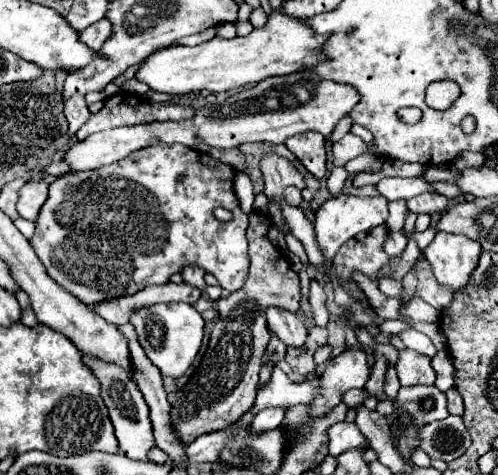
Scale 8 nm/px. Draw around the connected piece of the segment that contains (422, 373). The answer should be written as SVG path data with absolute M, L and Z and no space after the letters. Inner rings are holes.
M412 349L400 351L396 371L398 371L398 379L400 379L402 387L428 385L428 383L434 383L434 379L436 379L434 369L430 367L430 359Z

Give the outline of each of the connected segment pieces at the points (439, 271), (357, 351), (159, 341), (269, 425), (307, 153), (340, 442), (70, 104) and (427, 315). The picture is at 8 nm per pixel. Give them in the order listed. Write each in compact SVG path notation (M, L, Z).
M438 231L432 243L424 249L424 255L432 265L436 279L458 291L468 283L470 273L476 269L480 251L482 247L474 239Z
M352 328L346 329L346 343L350 349L342 351L336 355L328 365L326 371L320 377L322 385L322 395L312 401L312 413L316 417L326 415L336 403L340 403L340 395L346 389L364 389L370 367L368 367L368 357L364 349L358 345L355 331Z
M160 303L144 307L132 315L130 323L138 333L138 341L148 359L160 369L162 377L170 379L180 379L188 371L204 337L204 321L200 313L188 303Z
M272 407L272 409L260 411L260 415L256 415L256 419L250 425L252 435L258 435L258 433L266 433L266 431L276 429L282 423L284 411L286 411L286 407L276 407L276 409Z
M308 131L308 133L304 133L304 135L294 135L292 139L286 139L284 145L298 157L298 161L300 161L318 181L324 179L324 175L326 175L324 135Z
M340 421L328 429L328 453L332 457L344 453L346 449L354 449L360 445L364 447L366 443L368 443L366 437L360 435L360 429L354 423Z
M84 97L68 99L64 103L64 115L70 123L70 135L74 135L78 131L78 127L82 127L84 121L90 117L90 111L88 111L88 105L86 105Z
M414 295L404 305L404 309L400 309L400 315L402 319L408 319L408 321L428 321L428 323L438 323L438 317L440 317L440 313L432 309L432 305L428 305L418 295Z

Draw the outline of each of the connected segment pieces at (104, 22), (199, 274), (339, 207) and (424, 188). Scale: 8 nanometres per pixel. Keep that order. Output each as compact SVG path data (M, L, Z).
M104 17L104 19L96 21L92 27L86 27L86 29L82 31L80 39L82 39L88 47L100 51L102 45L104 45L104 41L106 41L110 35L112 35L112 23Z
M184 267L182 277L188 285L204 291L206 289L206 281L204 281L204 271L200 271L200 267Z
M342 195L342 197L336 197L336 199L328 199L324 201L318 211L316 211L316 219L314 219L314 225L316 225L316 237L320 241L320 247L324 251L324 257L326 259L326 271L332 261L336 251L352 237L356 237L358 233L362 231L368 231L376 225L382 225L386 223L388 219L388 201L384 197L354 197L354 195Z
M400 177L380 179L376 183L376 187L378 187L378 191L388 201L394 201L394 199L410 199L410 197L420 195L420 193L436 193L434 185L428 183L422 177L416 177L416 179L400 179Z

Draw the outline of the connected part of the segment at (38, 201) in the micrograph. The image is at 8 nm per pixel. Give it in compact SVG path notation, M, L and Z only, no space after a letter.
M46 181L26 183L20 189L20 199L18 199L18 213L20 213L20 217L36 221L42 205L46 203L46 199L48 199L48 183Z

